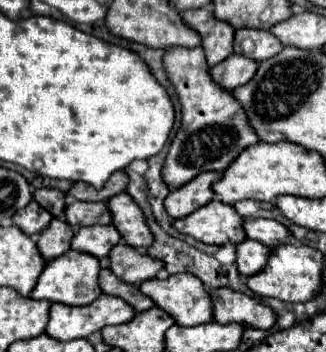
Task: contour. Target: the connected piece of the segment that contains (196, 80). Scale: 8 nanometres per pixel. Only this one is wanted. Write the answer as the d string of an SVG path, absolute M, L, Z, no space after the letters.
M174 47L166 51L164 67L182 103L182 127L170 145L162 171L168 187L176 189L204 171L224 171L246 147L258 143L260 137L252 131L248 115L236 103L232 91L224 91L224 87L212 83L202 47Z

